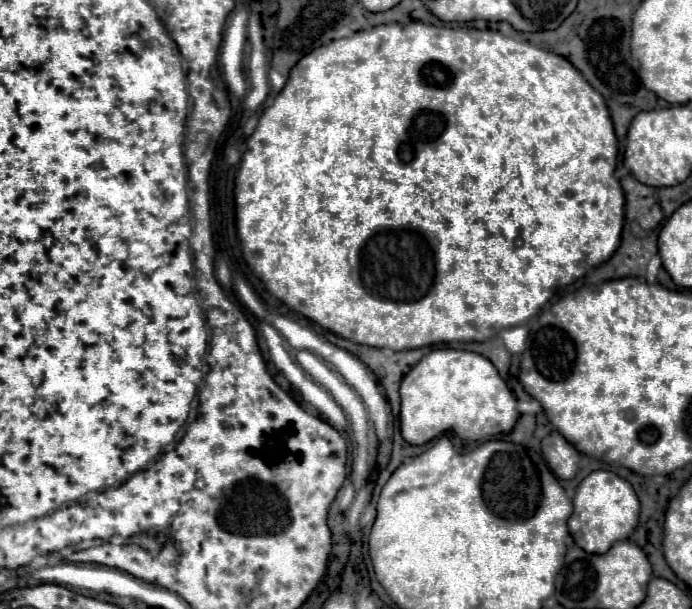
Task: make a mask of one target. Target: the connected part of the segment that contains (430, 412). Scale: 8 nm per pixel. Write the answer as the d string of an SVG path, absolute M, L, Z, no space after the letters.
M440 348L440 350L428 352L404 376L400 386L400 396L402 396L400 430L404 440L410 444L426 444L448 432L454 432L462 440L490 440L492 436L510 432L518 420L514 394L510 392L506 382L500 378L494 364L476 352L452 350L452 348Z

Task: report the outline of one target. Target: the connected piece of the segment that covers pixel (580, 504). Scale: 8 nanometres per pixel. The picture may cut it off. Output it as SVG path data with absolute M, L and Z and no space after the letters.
M596 470L588 474L576 488L574 512L568 520L568 528L576 546L580 546L584 552L606 554L612 548L612 544L626 540L630 536L630 532L638 524L638 514L640 514L640 502L630 482L622 480L614 472Z

